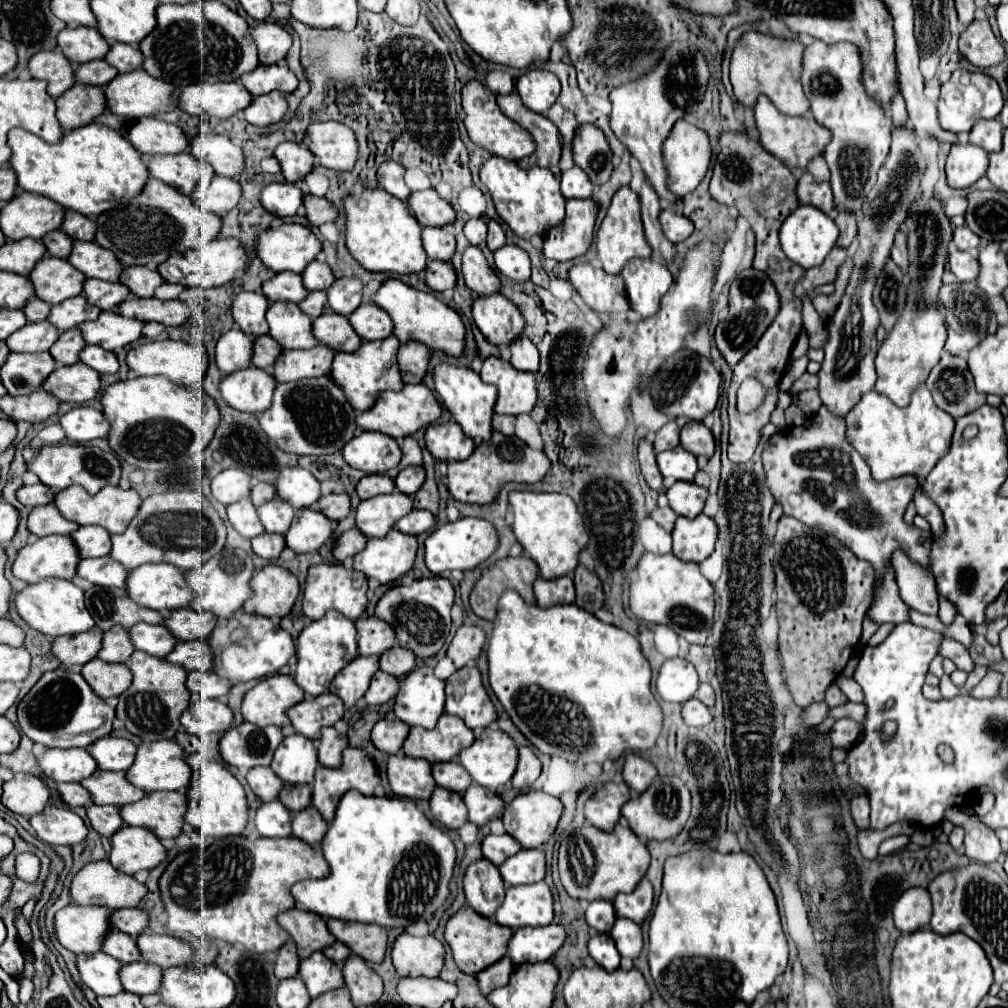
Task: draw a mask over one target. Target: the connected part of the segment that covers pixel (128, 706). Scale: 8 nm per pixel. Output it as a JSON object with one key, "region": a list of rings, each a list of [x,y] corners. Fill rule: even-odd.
{"region":[[[134,651],[130,657],[130,671],[134,675],[132,685],[118,697],[116,717],[124,721],[126,729],[132,735],[138,735],[142,741],[174,739],[180,729],[180,715],[190,705],[190,693],[186,687],[186,671],[180,665],[166,663],[164,659],[152,657],[144,651]]]}

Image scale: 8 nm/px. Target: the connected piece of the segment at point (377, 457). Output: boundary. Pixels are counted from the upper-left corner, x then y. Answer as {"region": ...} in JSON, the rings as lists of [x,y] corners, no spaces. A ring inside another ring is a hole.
{"region":[[[362,431],[358,437],[348,441],[342,449],[344,461],[364,473],[384,473],[400,463],[398,443],[376,431]]]}

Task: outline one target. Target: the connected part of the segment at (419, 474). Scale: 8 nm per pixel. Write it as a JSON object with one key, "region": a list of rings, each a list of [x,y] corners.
{"region":[[[406,467],[406,469],[402,469],[402,471],[398,473],[398,477],[394,479],[394,483],[396,483],[396,489],[398,489],[400,493],[404,493],[404,495],[414,495],[414,493],[422,487],[424,477],[426,477],[424,467]]]}

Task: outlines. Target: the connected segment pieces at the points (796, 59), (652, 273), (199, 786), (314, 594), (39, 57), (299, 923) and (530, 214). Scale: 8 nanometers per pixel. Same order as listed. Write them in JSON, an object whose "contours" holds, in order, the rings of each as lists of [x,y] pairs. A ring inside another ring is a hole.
{"contours":[[[[746,31],[734,47],[730,59],[730,81],[734,85],[734,95],[738,103],[754,107],[756,97],[764,93],[784,115],[804,115],[810,109],[810,103],[800,85],[802,57],[806,45],[798,39],[782,39],[776,35],[766,35],[760,31]]],[[[630,259],[622,269],[622,277],[630,309],[634,309],[642,319],[652,317],[658,311],[662,295],[674,283],[666,265],[652,259]]],[[[198,753],[186,755],[186,763],[192,769],[198,769],[200,777],[188,789],[188,811],[184,815],[184,821],[198,829],[204,837],[240,835],[248,821],[248,805],[240,781],[222,763],[204,759]]],[[[336,563],[314,565],[308,569],[308,575],[306,575],[302,613],[310,619],[320,619],[320,617],[324,617],[324,613],[328,609],[336,609],[342,615],[346,615],[348,619],[356,619],[366,611],[366,605],[368,605],[366,591],[368,591],[368,581],[366,581],[364,573],[354,571],[354,569],[346,569]]],[[[40,51],[32,55],[28,61],[28,71],[34,79],[44,79],[48,83],[48,95],[52,99],[60,97],[74,85],[72,63],[58,51]]],[[[294,907],[294,909],[280,913],[276,921],[294,939],[300,959],[306,959],[314,951],[322,951],[324,947],[336,941],[336,937],[328,931],[326,921],[316,913],[308,913],[308,911]]],[[[492,155],[480,167],[480,181],[490,191],[500,219],[522,239],[530,239],[532,235],[544,235],[564,219],[566,199],[560,193],[560,181],[556,181],[550,169],[522,169],[516,161]]]]}

